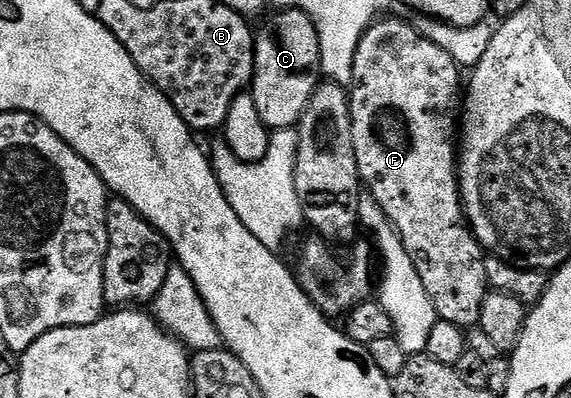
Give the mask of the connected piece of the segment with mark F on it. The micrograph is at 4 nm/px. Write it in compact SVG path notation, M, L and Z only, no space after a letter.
M383 19L368 28L354 57L350 102L360 182L400 234L414 269L418 269L418 277L422 277L422 285L426 285L437 320L465 329L475 328L490 288L484 264L486 252L468 226L460 200L458 116L462 111L462 68L446 49L434 45L413 24L411 27L398 19Z

